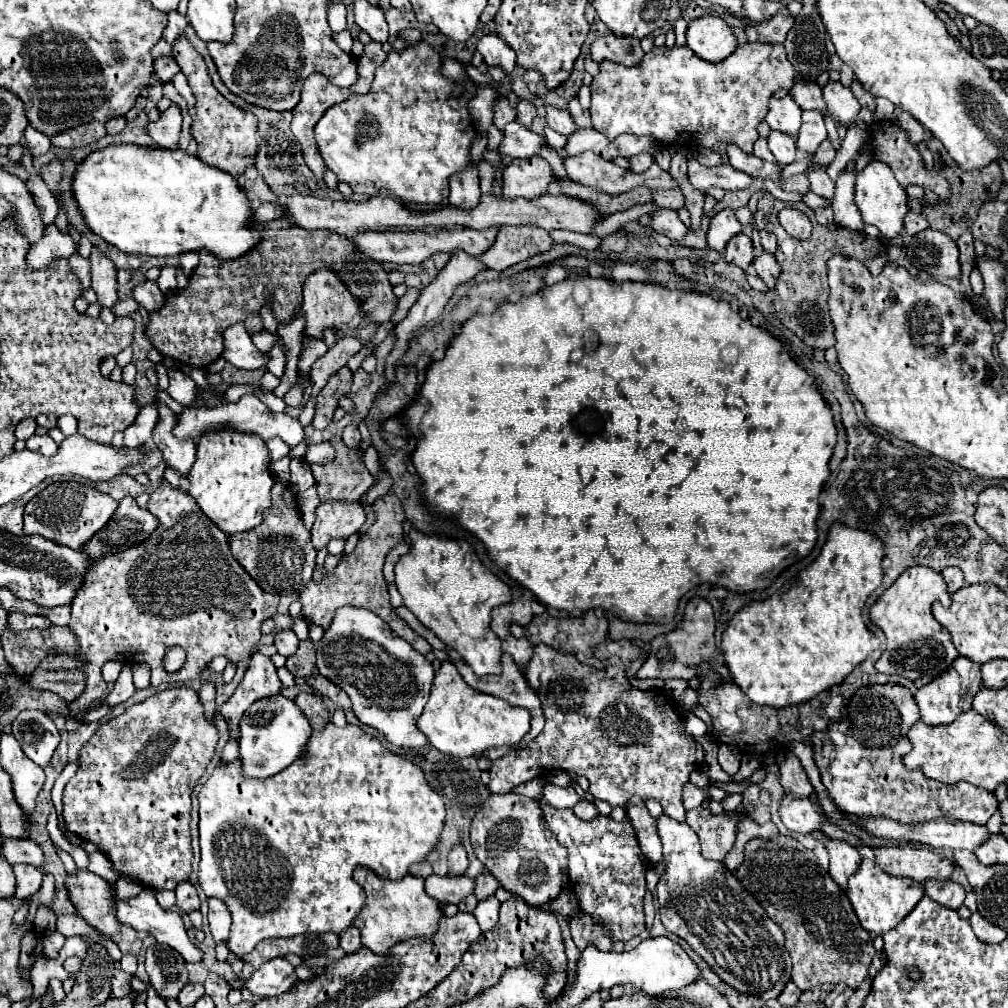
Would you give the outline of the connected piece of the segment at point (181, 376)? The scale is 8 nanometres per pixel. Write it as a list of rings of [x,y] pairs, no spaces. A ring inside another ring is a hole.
[[[169,369],[169,389],[167,393],[181,405],[191,405],[197,397],[195,397],[195,391],[197,391],[197,385],[195,381],[185,375],[183,371],[179,369]]]

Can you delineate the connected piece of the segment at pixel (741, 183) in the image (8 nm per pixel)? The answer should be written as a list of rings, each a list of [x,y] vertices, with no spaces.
[[[687,154],[689,183],[699,189],[707,191],[709,187],[721,187],[721,189],[747,189],[751,185],[751,177],[743,175],[737,169],[731,169],[731,165],[717,165],[717,167],[705,167],[698,163],[691,154]]]

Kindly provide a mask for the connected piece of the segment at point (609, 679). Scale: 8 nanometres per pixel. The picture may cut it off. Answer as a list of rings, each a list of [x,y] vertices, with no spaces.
[[[607,639],[599,643],[593,649],[593,655],[605,665],[605,669],[593,669],[589,665],[583,665],[573,655],[559,653],[547,645],[537,645],[533,651],[535,655],[533,661],[527,663],[525,679],[541,699],[545,727],[543,733],[539,733],[529,745],[523,747],[523,753],[509,751],[507,755],[493,761],[493,767],[489,771],[489,791],[509,793],[521,783],[541,776],[548,777],[549,771],[553,769],[569,771],[575,775],[585,775],[589,779],[589,793],[595,799],[607,801],[611,807],[625,807],[633,795],[639,795],[641,799],[653,797],[661,803],[663,811],[669,817],[673,817],[675,821],[685,821],[681,791],[683,785],[689,781],[689,773],[703,763],[705,753],[701,745],[685,733],[679,713],[661,713],[661,705],[657,705],[653,691],[639,691],[627,681],[627,669],[631,667],[631,661],[641,655],[641,649],[631,645],[631,641]]]

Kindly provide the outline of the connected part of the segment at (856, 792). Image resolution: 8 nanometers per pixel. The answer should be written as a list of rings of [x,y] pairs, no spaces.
[[[867,685],[853,693],[853,697],[847,703],[847,715],[831,723],[827,731],[813,733],[807,737],[807,743],[815,749],[815,763],[821,773],[821,781],[825,789],[829,791],[829,797],[841,809],[849,815],[863,815],[863,817],[891,817],[901,823],[923,823],[937,817],[951,817],[959,821],[969,821],[975,825],[985,825],[989,817],[997,811],[997,799],[971,783],[957,783],[957,785],[945,785],[933,779],[927,779],[919,769],[909,771],[901,763],[901,755],[911,751],[911,745],[907,741],[907,729],[911,729],[913,723],[919,721],[919,709],[915,705],[915,699],[907,687],[901,685]]]

